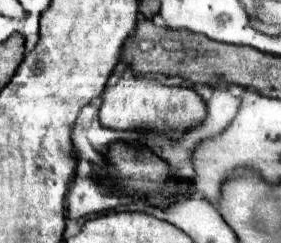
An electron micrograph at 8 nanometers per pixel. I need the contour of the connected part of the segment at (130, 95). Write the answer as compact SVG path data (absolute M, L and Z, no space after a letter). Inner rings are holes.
M124 76L124 78L118 80L116 86L104 90L102 100L104 100L104 104L100 108L100 124L106 126L106 128L112 128L112 130L156 128L158 132L164 132L170 140L178 140L186 130L198 128L200 122L206 120L206 104L194 88L162 84L156 76Z

